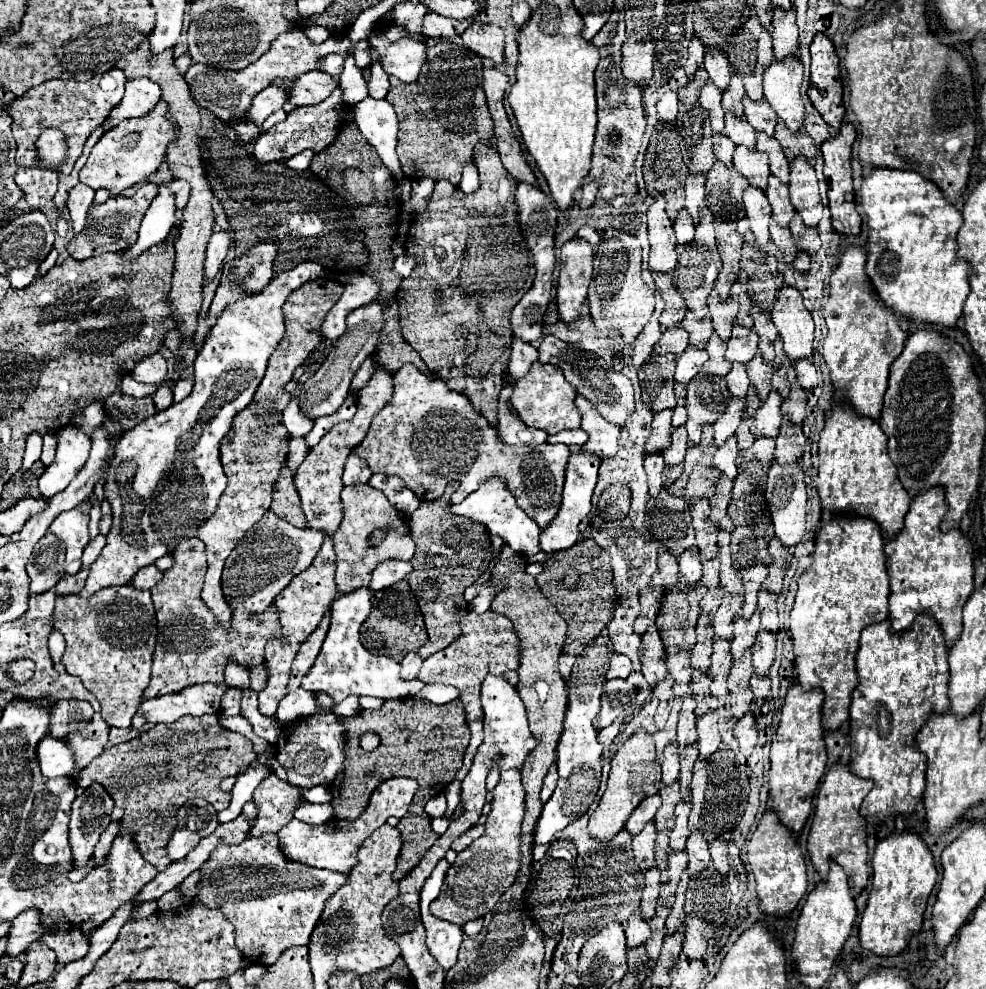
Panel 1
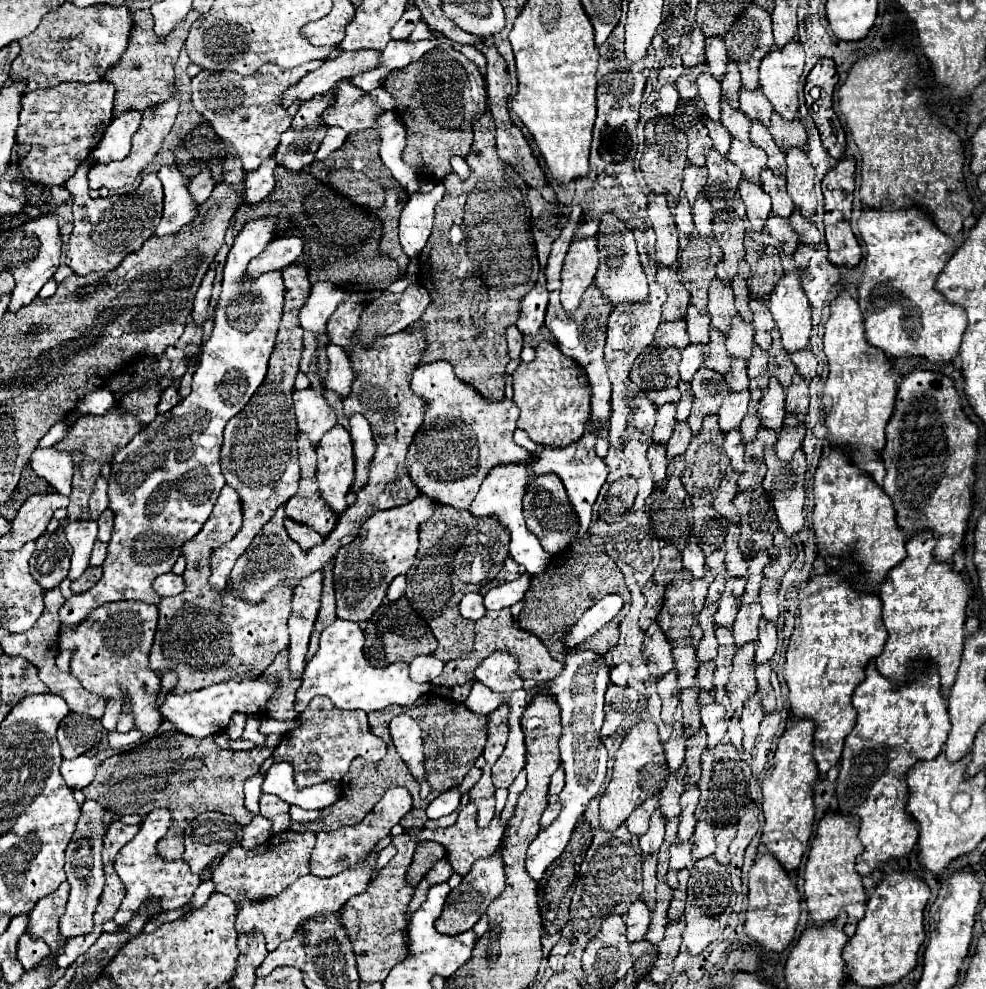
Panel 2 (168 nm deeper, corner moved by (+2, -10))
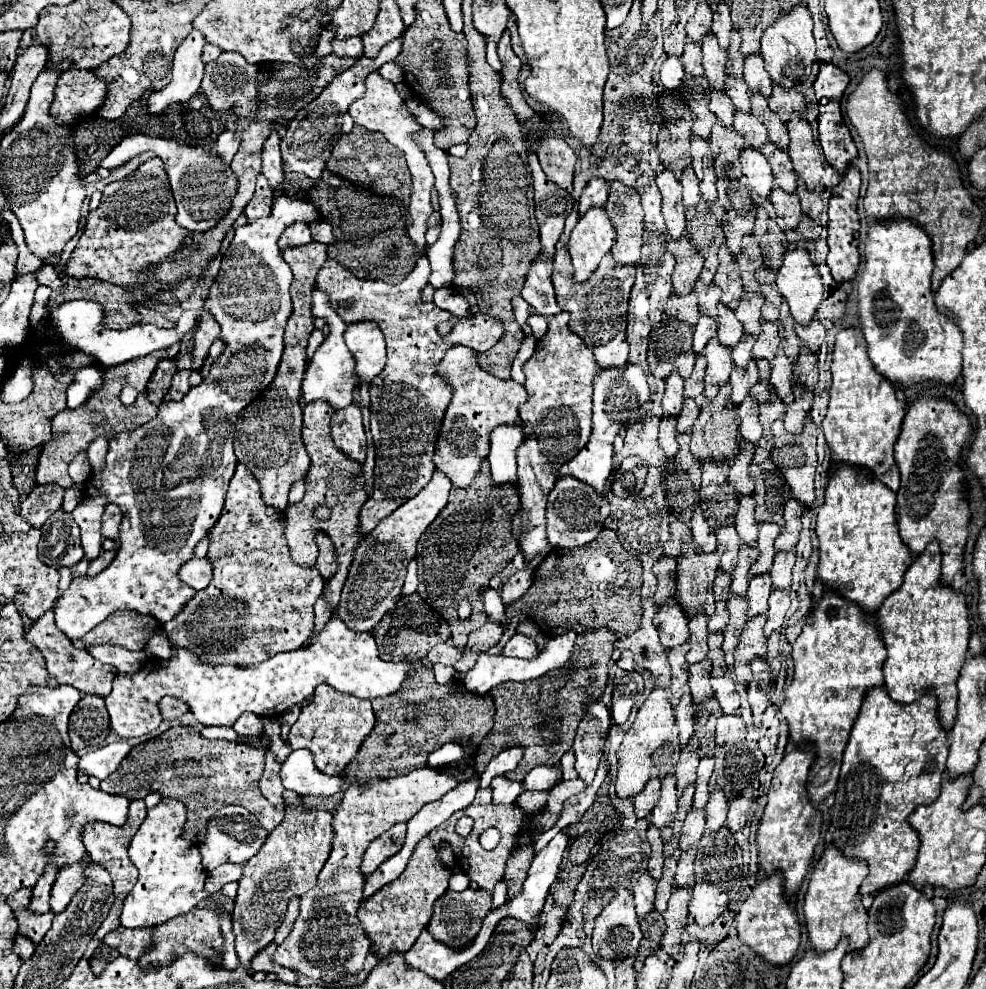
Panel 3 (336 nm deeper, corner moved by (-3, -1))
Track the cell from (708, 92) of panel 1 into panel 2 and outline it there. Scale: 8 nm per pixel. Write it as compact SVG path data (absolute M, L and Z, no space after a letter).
M708 70L698 76L698 92L702 102L706 104L708 118L718 122L720 120L720 82L714 80Z

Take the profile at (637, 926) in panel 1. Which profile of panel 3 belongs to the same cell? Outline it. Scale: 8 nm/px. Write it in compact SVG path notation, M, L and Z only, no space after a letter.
M645 873L639 877L637 887L633 891L635 895L635 909L637 909L637 917L645 917L651 909L653 909L653 899L655 899L655 879Z

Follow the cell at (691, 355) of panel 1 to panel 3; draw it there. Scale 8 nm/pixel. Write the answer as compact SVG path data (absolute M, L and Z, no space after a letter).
M701 315L697 325L695 325L695 339L693 339L693 351L695 353L701 353L707 345L707 341L717 333L717 321L707 317L707 315Z

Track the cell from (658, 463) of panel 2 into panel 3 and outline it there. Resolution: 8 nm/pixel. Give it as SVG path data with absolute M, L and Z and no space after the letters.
M663 418L659 428L659 444L663 445L663 449L665 449L665 453L669 457L675 457L678 452L677 432L675 429L677 421L674 418Z

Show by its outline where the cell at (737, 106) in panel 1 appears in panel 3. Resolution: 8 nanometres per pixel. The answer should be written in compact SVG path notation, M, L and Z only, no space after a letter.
M731 31L731 45L727 49L727 55L729 55L729 59L727 59L727 73L733 75L733 77L741 77L743 75L743 59L745 57L741 55L739 45L741 45L739 33Z

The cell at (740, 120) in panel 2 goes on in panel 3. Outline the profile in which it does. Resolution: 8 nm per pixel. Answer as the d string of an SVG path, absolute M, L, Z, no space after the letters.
M727 75L727 79L725 79L725 91L733 99L735 109L745 111L745 113L751 111L751 107L749 107L749 89L747 89L747 83L743 83L743 79Z

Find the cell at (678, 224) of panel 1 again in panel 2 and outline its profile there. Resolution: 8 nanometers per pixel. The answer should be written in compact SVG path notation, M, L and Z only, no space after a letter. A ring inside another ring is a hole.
M682 198L682 200L678 202L678 208L676 208L676 212L674 212L674 218L676 218L678 232L680 232L680 234L686 234L686 220L692 222L692 214L690 214L690 208L688 208L686 198ZM682 204L686 204L686 208L682 208Z

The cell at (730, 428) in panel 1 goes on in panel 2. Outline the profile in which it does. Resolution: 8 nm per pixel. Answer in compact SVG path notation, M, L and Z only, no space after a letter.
M748 392L728 394L728 398L722 402L722 406L718 410L718 424L720 424L722 432L730 432L736 426L740 426L742 418L748 412L748 400L750 400Z

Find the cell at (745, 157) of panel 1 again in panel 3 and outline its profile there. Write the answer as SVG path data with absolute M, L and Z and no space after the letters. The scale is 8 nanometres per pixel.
M735 111L735 123L733 127L745 137L745 143L751 147L761 147L767 141L767 127L751 113Z

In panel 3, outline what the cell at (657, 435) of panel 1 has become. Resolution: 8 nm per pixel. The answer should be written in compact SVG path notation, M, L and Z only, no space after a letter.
M675 371L667 377L667 389L663 397L663 409L669 415L679 415L683 403L683 379L681 375L675 375Z

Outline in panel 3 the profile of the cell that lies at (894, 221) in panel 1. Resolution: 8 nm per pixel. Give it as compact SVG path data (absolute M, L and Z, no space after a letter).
M909 221L869 225L865 267L857 285L859 319L875 371L899 387L927 381L947 387L961 375L963 335L949 317L939 315L931 293L931 273L931 239L919 225Z

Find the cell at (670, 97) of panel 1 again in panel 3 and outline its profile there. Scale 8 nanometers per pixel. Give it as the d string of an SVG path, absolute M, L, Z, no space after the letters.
M673 55L661 67L661 83L667 89L675 89L681 85L681 79L683 79L683 65L681 59Z

